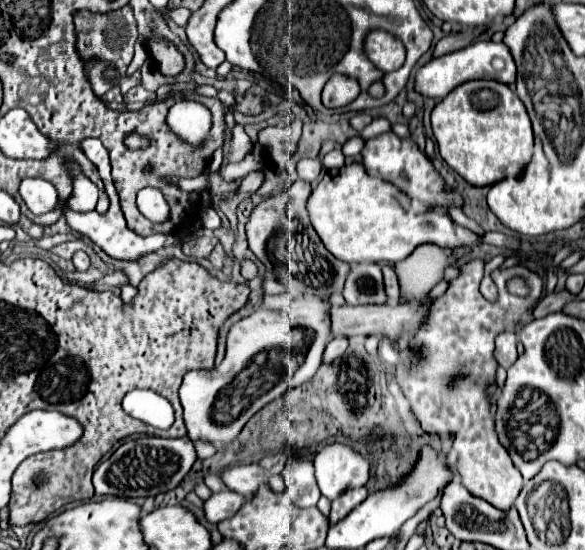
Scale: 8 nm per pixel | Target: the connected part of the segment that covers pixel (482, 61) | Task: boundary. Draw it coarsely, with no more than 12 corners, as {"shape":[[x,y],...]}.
{"shape":[[479,40],[429,60],[415,90],[445,98],[481,78],[515,82],[515,60],[503,42]]}

